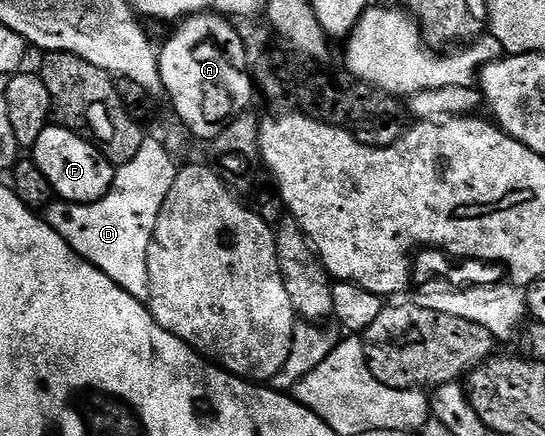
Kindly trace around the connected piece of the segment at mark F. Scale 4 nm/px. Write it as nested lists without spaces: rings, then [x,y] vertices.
[[[50,123],[42,135],[38,135],[32,144],[30,157],[35,161],[38,171],[50,179],[53,194],[64,203],[91,205],[94,201],[101,201],[116,177],[112,162],[87,137],[81,137],[76,130],[65,129],[59,123]]]

